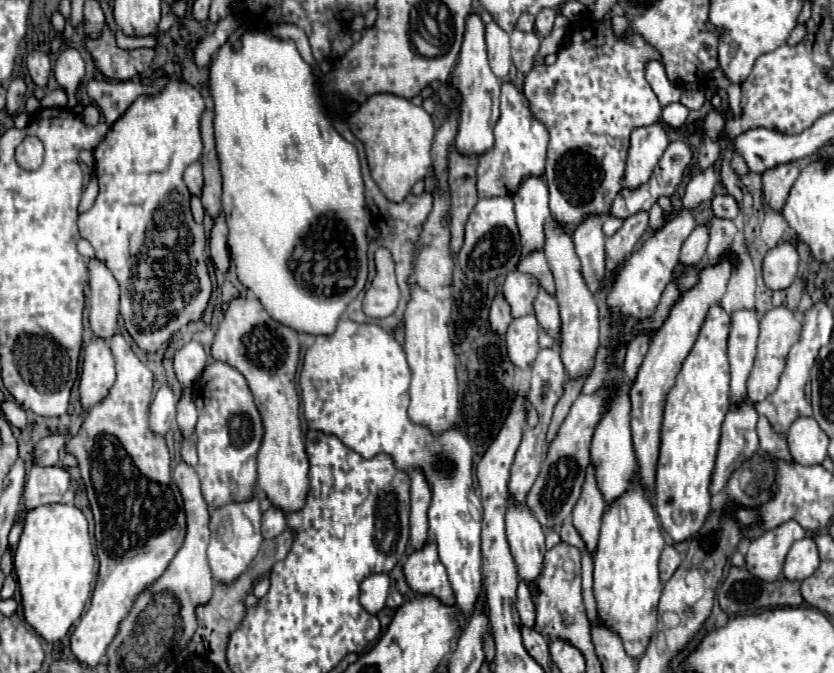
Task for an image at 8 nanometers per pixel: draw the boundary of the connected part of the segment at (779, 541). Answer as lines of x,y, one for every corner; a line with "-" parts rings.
788,520
772,530
762,532
750,542
746,552
746,570
764,582
776,580
782,572
782,564
790,546
806,534
808,532
796,520

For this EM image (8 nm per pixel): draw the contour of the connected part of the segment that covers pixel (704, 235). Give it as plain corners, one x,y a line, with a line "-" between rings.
698,224
694,228
694,232
686,238
682,252
680,252
680,262
682,264
700,264
702,256
706,254
706,244
708,244
708,226
706,224

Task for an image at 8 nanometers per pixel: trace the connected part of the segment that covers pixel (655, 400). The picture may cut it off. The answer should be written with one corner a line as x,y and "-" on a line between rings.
720,260
720,264
700,270
700,284
696,288
692,288
692,292
686,292
684,296
680,296
680,300
674,304
674,308
670,310
662,328
654,334
650,350
648,350
632,386
630,386
632,444
634,444
634,454
636,454
636,460
638,460
640,484
644,486
644,490
648,494
652,494
652,486
654,486
666,394
674,386
676,374
680,372
682,362
686,360
688,352
692,350
692,346
696,342
696,336
698,336
698,332
704,324
708,308
712,304
720,304
720,298
726,292
726,284
728,284
730,274
732,274
732,262
730,260

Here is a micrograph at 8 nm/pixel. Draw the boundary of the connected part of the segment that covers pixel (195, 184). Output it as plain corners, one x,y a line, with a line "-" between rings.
194,162
194,164
190,164
186,168
184,182
186,182
188,190
192,192
192,196
200,196
202,194
202,166
200,166
200,162

